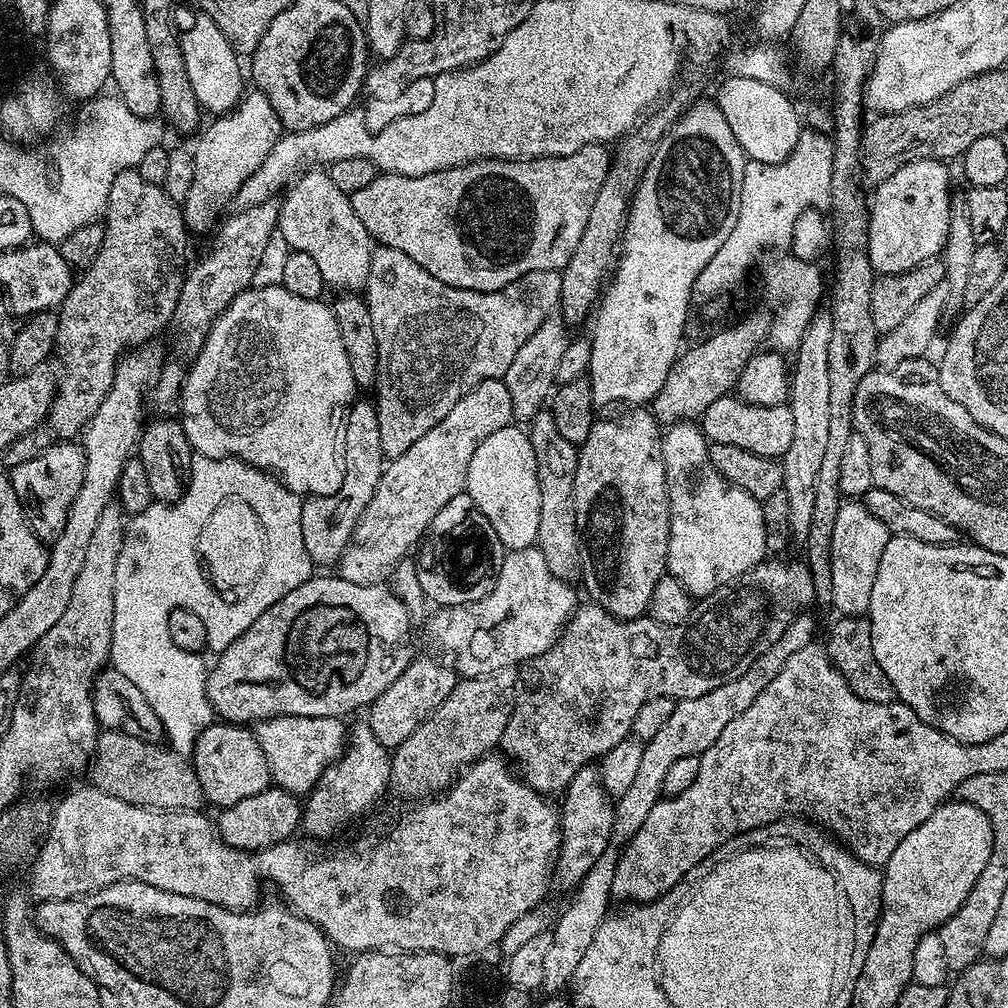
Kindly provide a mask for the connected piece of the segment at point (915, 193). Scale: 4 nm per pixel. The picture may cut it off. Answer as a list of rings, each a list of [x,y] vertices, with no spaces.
[[[915,160],[875,185],[868,209],[868,257],[873,273],[902,274],[943,253],[954,203],[948,168],[939,160]]]

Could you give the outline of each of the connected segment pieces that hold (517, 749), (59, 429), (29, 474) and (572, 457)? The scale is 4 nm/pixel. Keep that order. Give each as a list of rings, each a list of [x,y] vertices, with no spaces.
[[[784,558],[765,559],[763,564],[754,565],[749,572],[744,572],[731,584],[722,586],[712,593],[710,597],[711,603],[716,604],[710,605],[701,616],[699,613],[695,618],[678,626],[660,624],[647,615],[640,616],[637,620],[615,620],[606,610],[602,610],[602,606],[591,602],[581,603],[576,611],[572,613],[568,623],[564,625],[564,631],[560,633],[560,637],[554,642],[554,646],[550,646],[550,650],[538,654],[533,660],[527,661],[519,669],[516,678],[516,701],[512,707],[512,717],[510,722],[506,722],[506,730],[502,734],[499,747],[502,749],[503,755],[514,765],[520,779],[526,781],[534,791],[541,794],[563,793],[574,778],[574,774],[578,774],[578,770],[587,768],[593,762],[599,761],[601,756],[604,756],[610,750],[614,750],[614,746],[618,746],[618,742],[629,739],[632,723],[634,717],[638,714],[638,709],[646,706],[646,702],[650,702],[650,698],[665,696],[677,702],[698,698],[702,694],[706,694],[726,682],[734,682],[734,678],[746,674],[746,670],[750,670],[750,666],[758,658],[758,654],[762,654],[774,642],[778,642],[778,638],[782,638],[782,630],[786,630],[786,626],[790,626],[792,619],[801,615],[802,609],[811,609],[808,607],[813,607],[816,604],[816,587],[812,581],[812,571],[809,570],[807,563],[800,561],[799,564],[796,560],[780,559]]]
[[[131,168],[114,178],[102,225],[105,237],[98,256],[88,268],[83,269],[81,276],[84,277],[81,280],[79,277],[73,283],[64,303],[58,309],[60,325],[54,352],[57,357],[60,355],[60,373],[56,397],[48,412],[47,423],[51,431],[60,438],[79,437],[94,418],[94,414],[98,414],[98,406],[102,406],[102,400],[106,398],[114,382],[121,357],[129,350],[139,349],[155,341],[158,337],[156,335],[164,327],[167,329],[171,325],[186,269],[190,264],[190,233],[184,224],[183,207],[170,199],[161,185],[146,182],[146,178],[142,178],[137,169]]]
[[[54,442],[38,458],[30,458],[30,462],[22,462],[22,466],[10,469],[10,479],[18,494],[28,525],[34,530],[38,539],[51,542],[62,534],[62,526],[74,506],[74,498],[78,498],[78,490],[82,490],[82,476],[86,474],[86,458],[83,447],[76,442]]]
[[[541,410],[526,428],[534,446],[534,458],[538,466],[538,534],[535,547],[546,558],[546,567],[554,578],[575,581],[580,575],[580,535],[574,514],[574,474],[578,466],[577,445],[562,438],[558,426],[554,426],[551,411]]]

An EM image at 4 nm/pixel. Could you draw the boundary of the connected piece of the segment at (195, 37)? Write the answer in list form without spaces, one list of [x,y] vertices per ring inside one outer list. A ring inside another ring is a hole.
[[[197,15],[196,24],[179,33],[182,62],[186,62],[186,76],[194,89],[194,98],[198,98],[205,113],[223,114],[232,111],[246,91],[246,72],[240,69],[241,57],[232,43],[218,30],[218,26],[209,16]]]

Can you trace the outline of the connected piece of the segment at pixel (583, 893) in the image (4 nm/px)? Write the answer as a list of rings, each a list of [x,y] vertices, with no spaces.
[[[608,847],[602,854],[602,858],[598,858],[598,862],[590,866],[586,878],[582,878],[576,885],[571,893],[572,901],[565,906],[564,913],[557,920],[555,917],[554,927],[551,929],[550,950],[546,954],[542,973],[542,989],[545,993],[560,994],[571,985],[574,970],[578,970],[578,962],[582,962],[590,942],[594,942],[594,934],[598,931],[598,926],[602,926],[604,917],[609,915],[608,903],[613,903],[614,900],[612,887],[617,859],[617,849]]]

